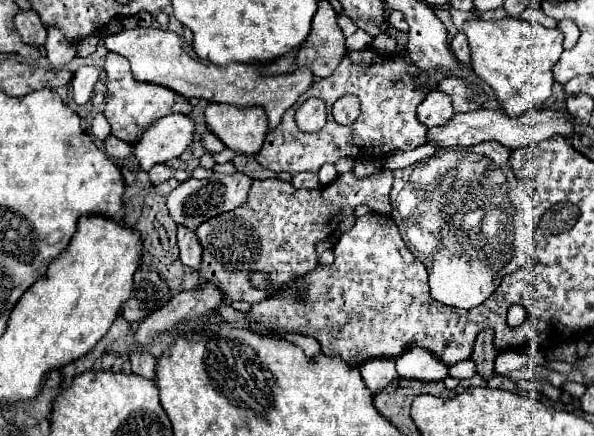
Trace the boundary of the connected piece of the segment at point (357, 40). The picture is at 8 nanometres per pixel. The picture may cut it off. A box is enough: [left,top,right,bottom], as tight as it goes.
[347,29,373,51]

